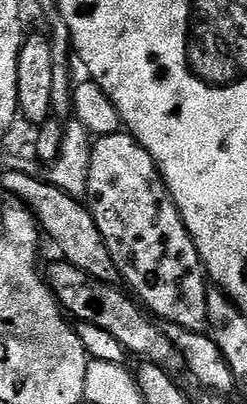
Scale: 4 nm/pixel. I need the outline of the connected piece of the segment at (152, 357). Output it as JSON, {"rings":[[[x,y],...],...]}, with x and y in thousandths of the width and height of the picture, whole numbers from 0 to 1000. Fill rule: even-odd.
{"rings":[[[231,649],[206,656],[202,671],[194,661],[194,698],[271,782],[296,785],[316,800],[393,804],[453,824],[453,834],[470,834],[470,844],[486,844],[530,881],[563,879],[563,891],[664,908],[692,923],[741,906],[733,876],[668,832],[660,812],[490,708],[393,693],[275,649]]]}

